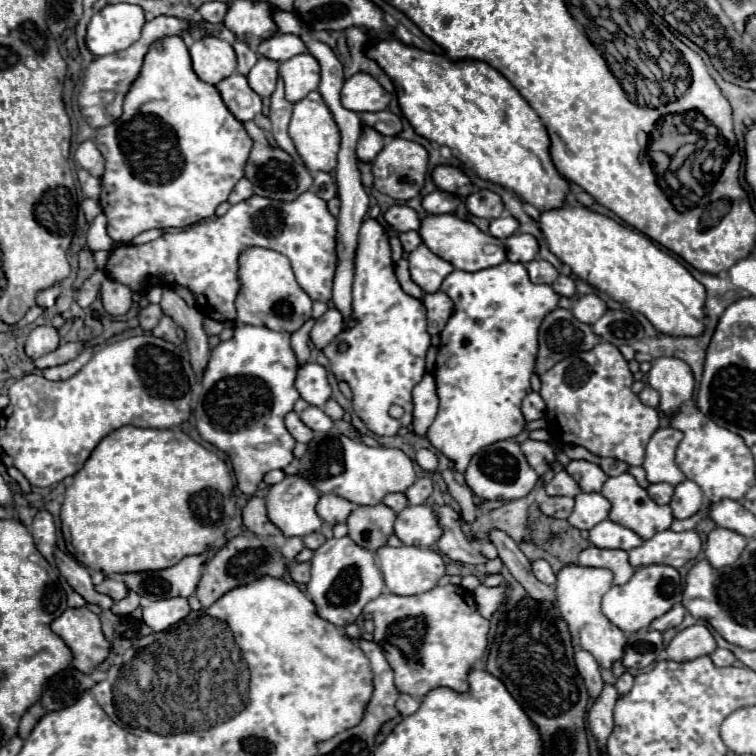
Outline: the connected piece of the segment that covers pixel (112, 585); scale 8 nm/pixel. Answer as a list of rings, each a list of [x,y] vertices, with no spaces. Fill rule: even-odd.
[[[104,579],[98,587],[96,587],[98,593],[104,593],[104,595],[110,595],[114,601],[120,601],[128,595],[128,589],[126,585],[120,581],[120,579]]]

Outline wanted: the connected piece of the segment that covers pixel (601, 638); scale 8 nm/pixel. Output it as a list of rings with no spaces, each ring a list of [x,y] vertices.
[[[566,565],[558,573],[558,611],[566,619],[574,643],[588,651],[600,667],[610,669],[614,661],[620,661],[624,655],[626,635],[614,627],[602,615],[602,597],[612,587],[612,573],[606,569],[582,569],[580,565]]]

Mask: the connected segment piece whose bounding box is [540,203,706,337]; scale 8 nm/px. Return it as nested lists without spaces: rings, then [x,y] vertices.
[[[570,203],[542,213],[540,229],[550,251],[566,263],[574,275],[610,295],[626,309],[642,313],[660,333],[670,337],[698,337],[704,333],[704,285],[646,235],[592,209]]]

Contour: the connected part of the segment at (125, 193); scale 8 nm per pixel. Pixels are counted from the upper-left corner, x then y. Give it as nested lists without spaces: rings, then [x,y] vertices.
[[[170,35],[150,45],[140,73],[124,97],[122,117],[98,129],[96,145],[106,159],[100,205],[108,217],[108,235],[128,243],[148,229],[188,227],[198,219],[212,217],[216,207],[228,199],[234,183],[244,177],[252,139],[244,125],[230,115],[218,89],[198,79],[184,39]]]

